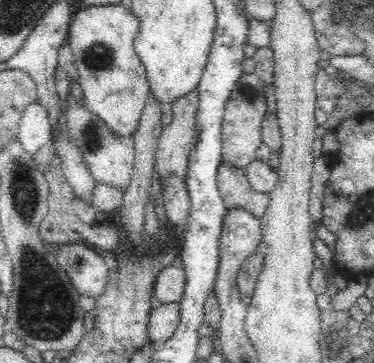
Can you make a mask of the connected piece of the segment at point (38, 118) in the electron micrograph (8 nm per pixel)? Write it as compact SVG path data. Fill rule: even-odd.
M38 102L30 104L21 115L17 140L32 156L40 147L50 143L50 126L46 116L47 113Z

